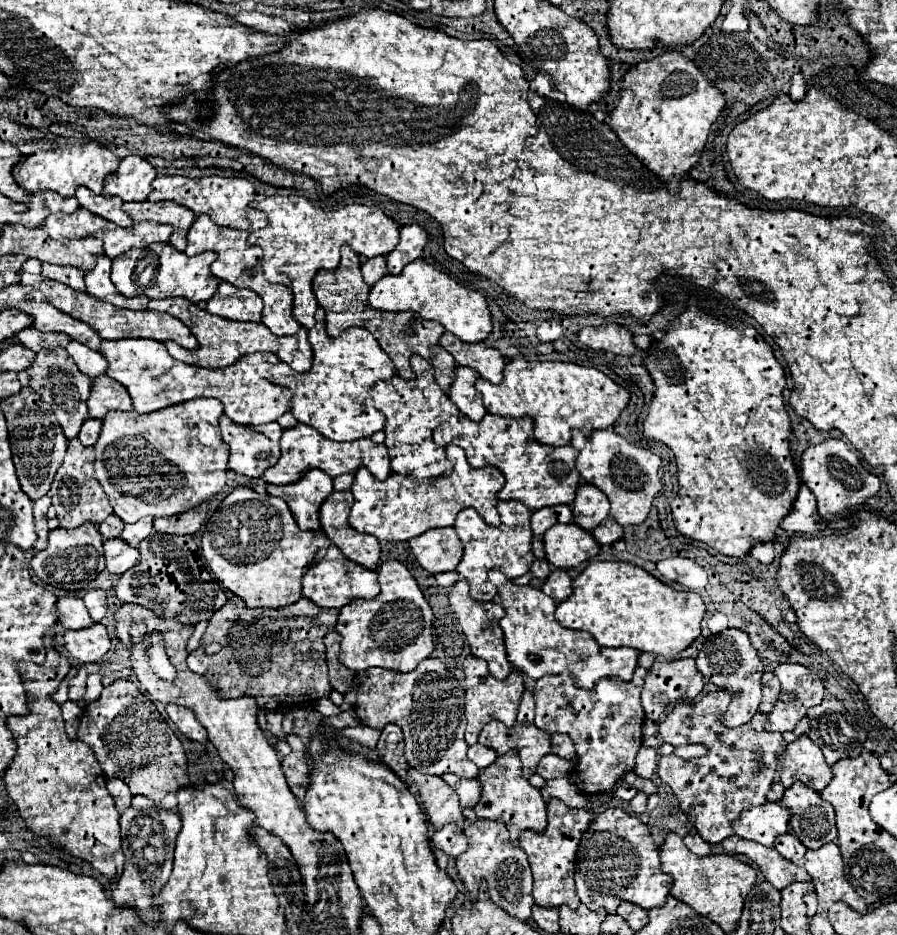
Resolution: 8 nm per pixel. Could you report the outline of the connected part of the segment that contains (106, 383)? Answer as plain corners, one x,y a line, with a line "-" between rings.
100,375
92,383
88,413
92,419
104,419
108,411
132,411
132,403
130,395
120,383
116,383
108,375

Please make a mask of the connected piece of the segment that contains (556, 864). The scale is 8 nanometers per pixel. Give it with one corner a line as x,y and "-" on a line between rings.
552,799
548,803
548,827
544,833
524,831
520,835
520,847
528,855
528,863
534,877
534,901
538,907
560,907
568,905
576,909
580,899
574,891
574,857
580,843
580,835
586,833
586,827
592,821
592,813
586,809
570,809
562,801

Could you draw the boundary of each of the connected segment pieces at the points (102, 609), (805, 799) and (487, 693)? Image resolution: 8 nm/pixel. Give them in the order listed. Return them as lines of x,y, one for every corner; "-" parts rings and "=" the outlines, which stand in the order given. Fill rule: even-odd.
102,589
88,591
88,593
84,595
84,603
86,603
86,609
88,609
90,617
92,617
96,623
106,617
106,609
108,609
108,605
106,605
106,591
102,591
=
794,783
784,791
780,805
790,811
790,827
806,849
820,849
826,843
836,841
836,819
830,803
806,787
=
468,657
464,661
464,689
466,689
466,719
468,719
468,727
466,727
466,743
474,745
478,741
478,735
482,731
482,727
494,719
502,721
506,727
512,727
516,723
516,715
518,715
518,705
524,693
524,681
522,675
518,671
512,671
508,679
498,681
490,675
486,663
482,663
482,659
478,657

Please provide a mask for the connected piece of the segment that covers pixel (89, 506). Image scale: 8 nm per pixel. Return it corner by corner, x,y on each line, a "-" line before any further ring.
72,439
68,443
66,459
62,467
58,469
58,475
54,477
48,497
52,499
52,505
58,513
60,527
64,529
74,529
84,523
100,525
108,515
112,515
112,507
106,499
106,493
102,491
102,485
94,479
94,449
92,447
84,447
78,439

